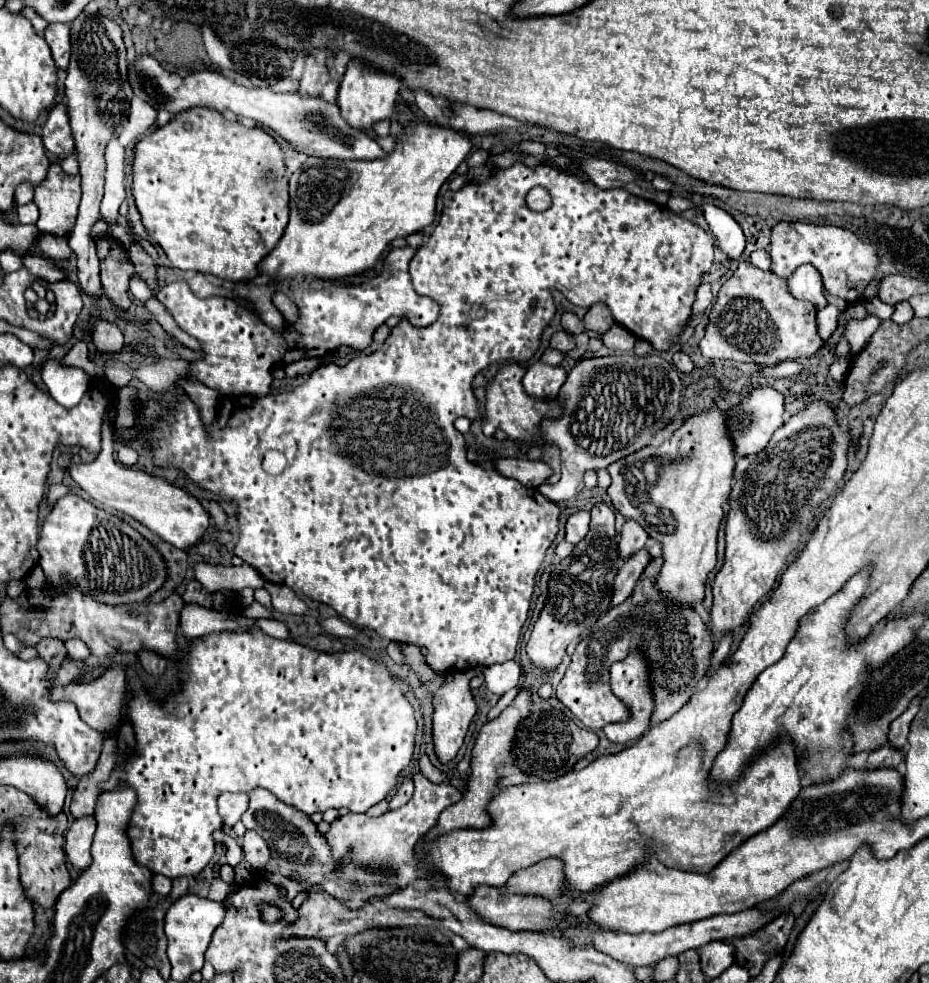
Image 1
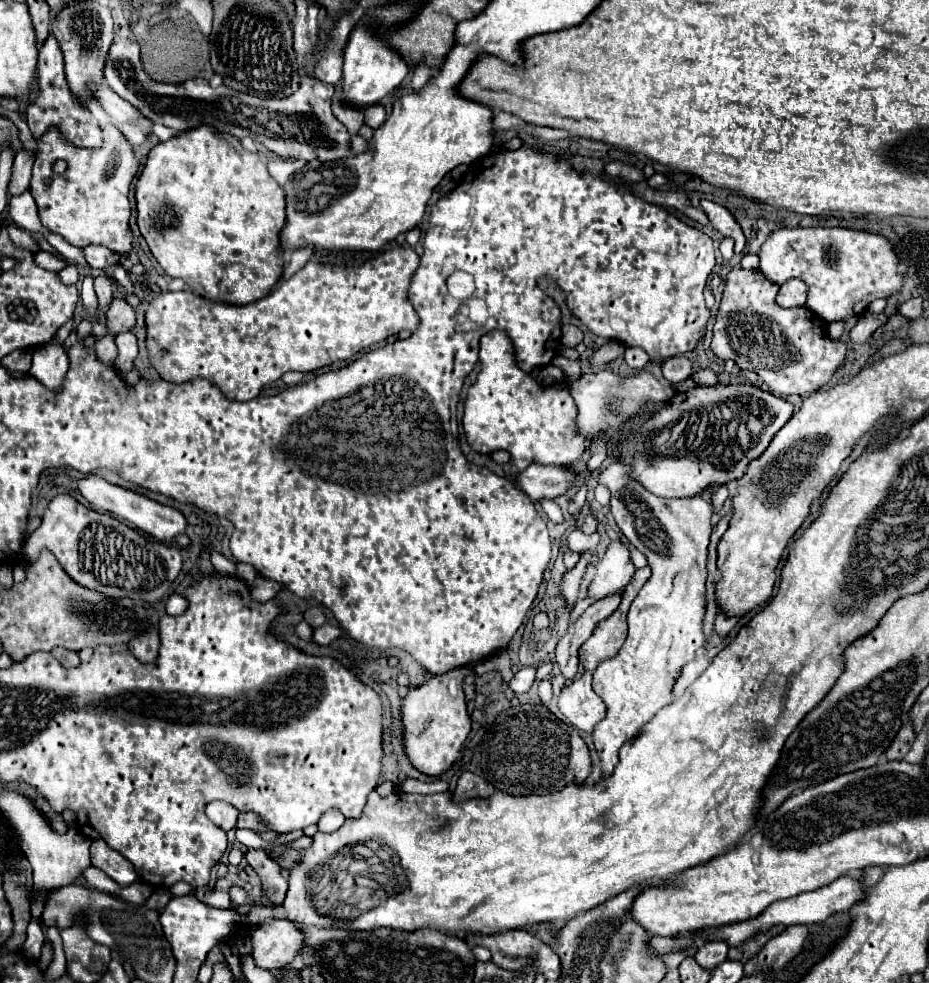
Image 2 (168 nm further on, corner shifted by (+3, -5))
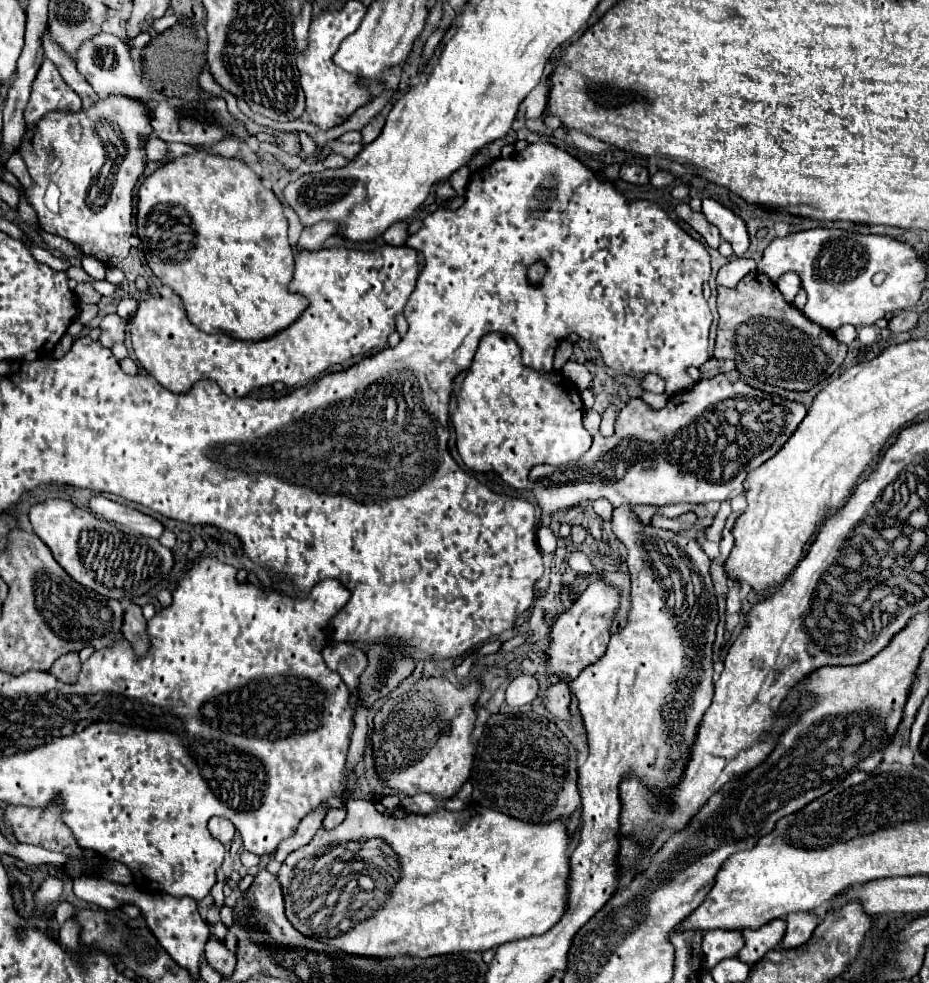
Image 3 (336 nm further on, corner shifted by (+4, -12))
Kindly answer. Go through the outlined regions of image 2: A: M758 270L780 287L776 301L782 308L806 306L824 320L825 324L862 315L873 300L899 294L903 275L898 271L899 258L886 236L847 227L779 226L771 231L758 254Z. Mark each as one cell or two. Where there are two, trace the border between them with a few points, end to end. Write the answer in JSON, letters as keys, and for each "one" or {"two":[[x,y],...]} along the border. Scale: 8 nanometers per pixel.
{"A":{"two":[[779,286],[791,277],[798,277],[806,285],[806,305]]}}

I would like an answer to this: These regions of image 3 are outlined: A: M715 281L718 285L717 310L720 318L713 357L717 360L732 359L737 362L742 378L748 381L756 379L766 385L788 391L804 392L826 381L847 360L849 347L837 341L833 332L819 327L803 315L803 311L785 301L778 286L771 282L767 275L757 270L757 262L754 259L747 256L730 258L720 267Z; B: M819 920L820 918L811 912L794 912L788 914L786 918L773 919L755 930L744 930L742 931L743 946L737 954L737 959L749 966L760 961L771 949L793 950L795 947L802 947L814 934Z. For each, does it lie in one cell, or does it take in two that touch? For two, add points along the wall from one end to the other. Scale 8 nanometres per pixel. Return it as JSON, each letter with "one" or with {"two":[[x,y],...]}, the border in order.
{"A":{"two":[[756,270],[746,274],[734,286],[718,286]]},"B":{"two":[[785,918],[786,927],[776,948]]}}

